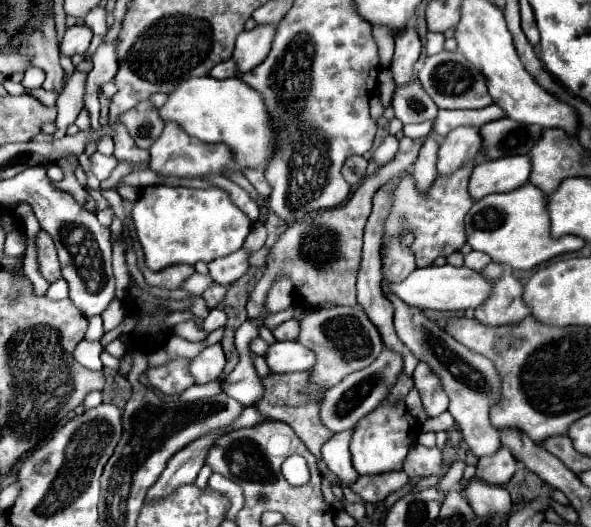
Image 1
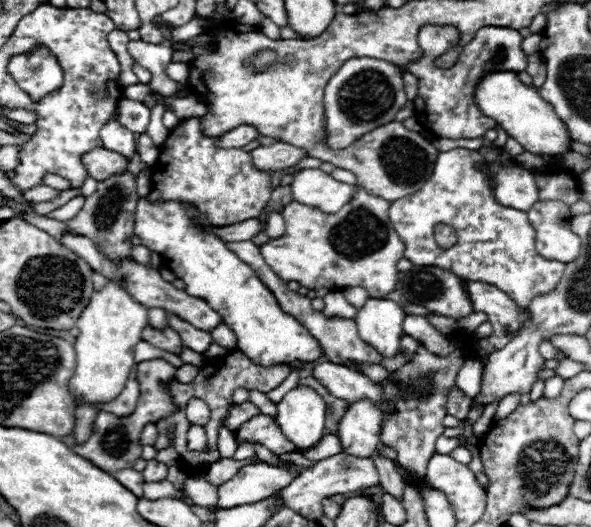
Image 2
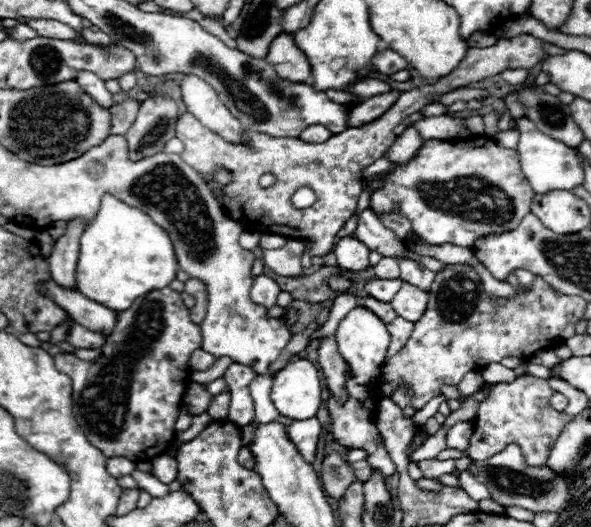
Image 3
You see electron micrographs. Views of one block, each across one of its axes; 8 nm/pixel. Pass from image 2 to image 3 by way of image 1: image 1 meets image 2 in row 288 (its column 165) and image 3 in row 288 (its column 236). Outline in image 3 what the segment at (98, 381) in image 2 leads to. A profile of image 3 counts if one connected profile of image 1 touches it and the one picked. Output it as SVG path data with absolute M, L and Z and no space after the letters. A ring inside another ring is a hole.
M104 194L96 218L80 238L76 288L86 298L118 312L132 306L134 298L166 288L176 280L176 270L178 260L168 232L140 208L128 206L112 194Z

